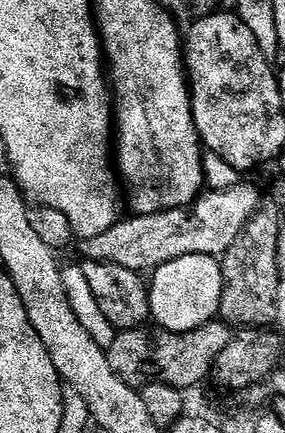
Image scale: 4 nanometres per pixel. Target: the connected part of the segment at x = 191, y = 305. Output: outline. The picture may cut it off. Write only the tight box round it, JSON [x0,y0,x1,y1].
[148,255,224,333]

